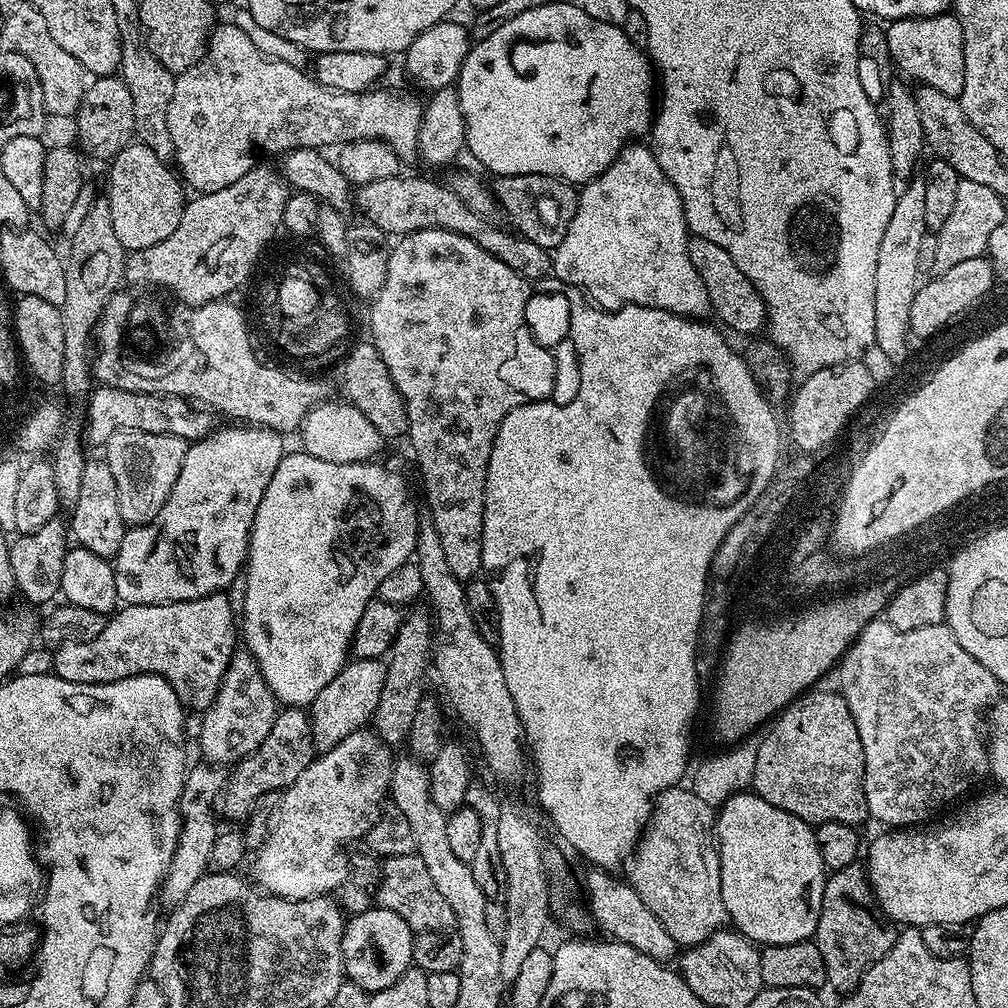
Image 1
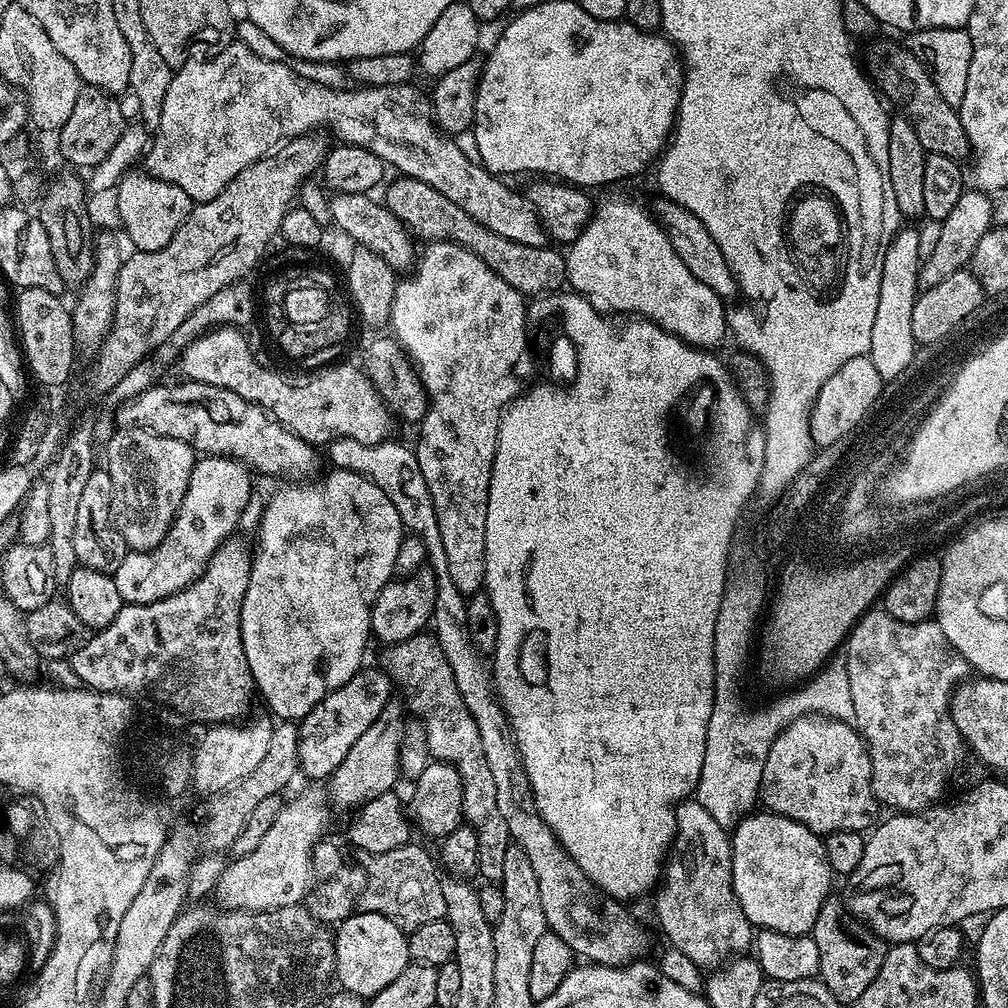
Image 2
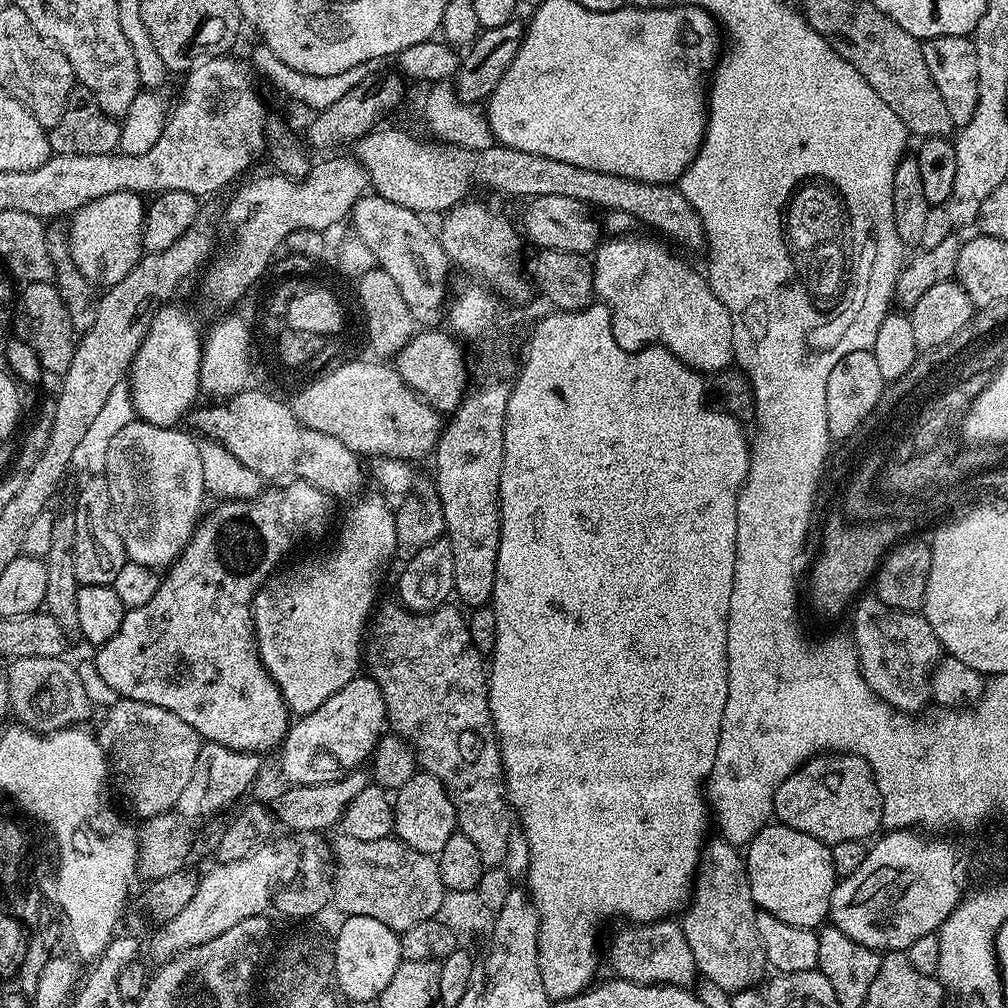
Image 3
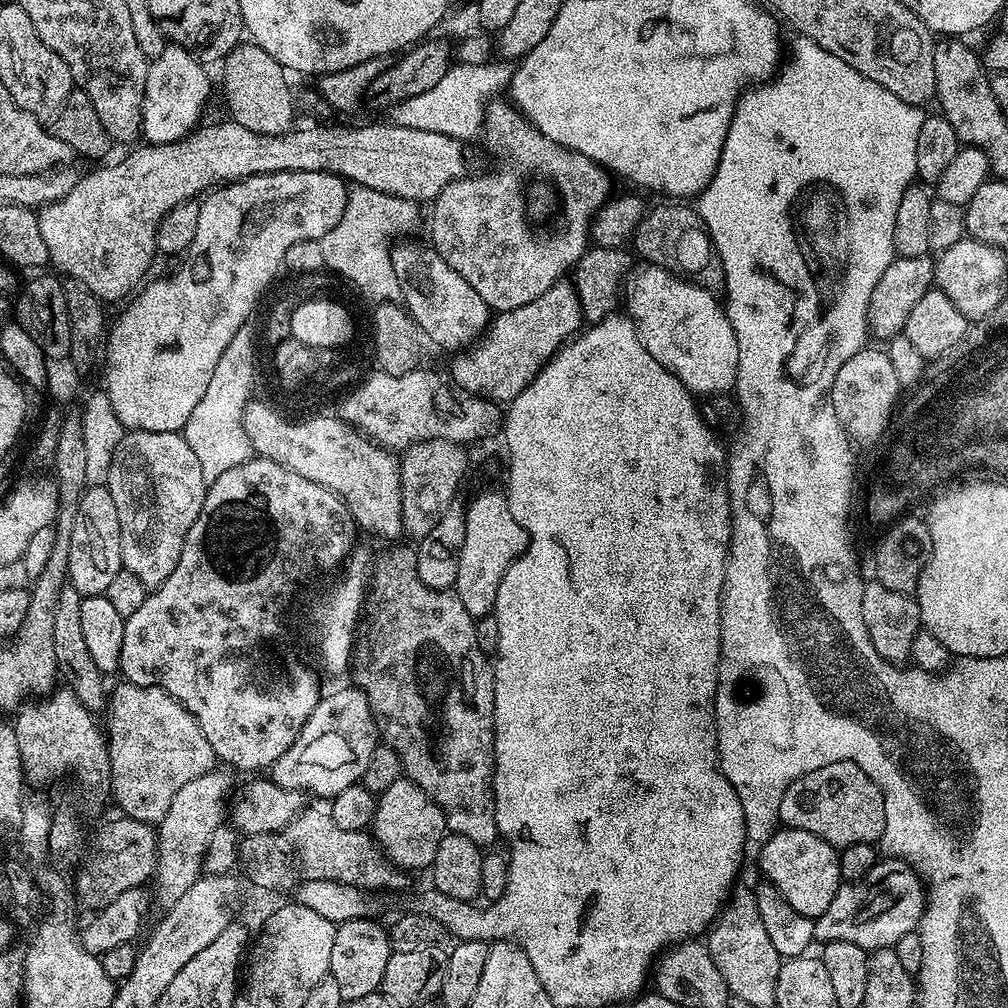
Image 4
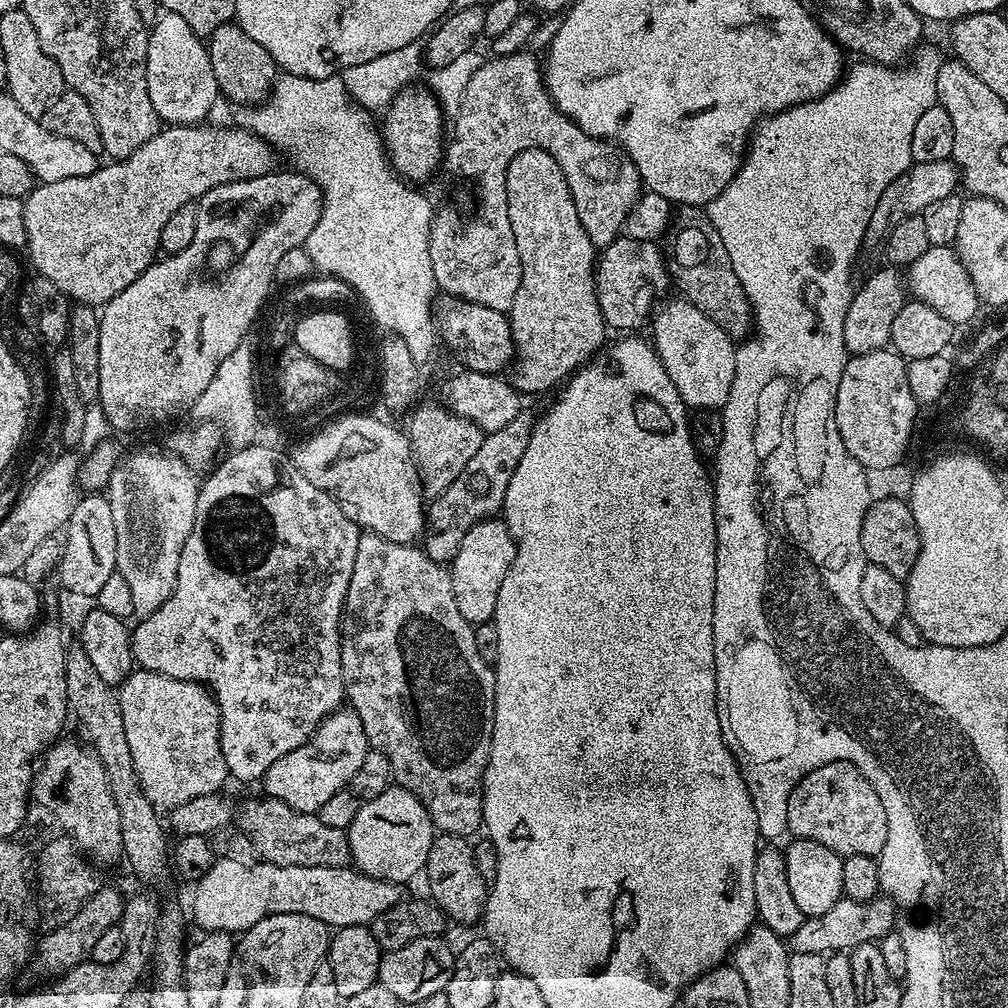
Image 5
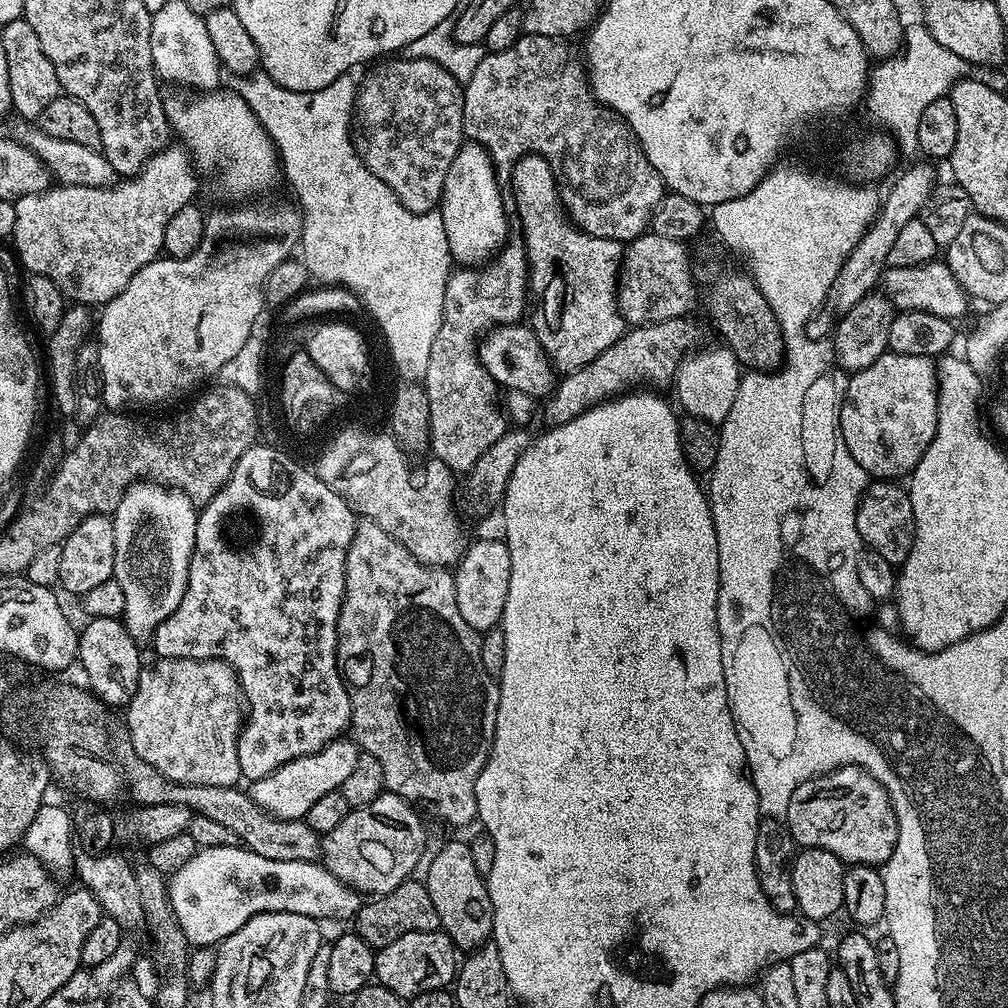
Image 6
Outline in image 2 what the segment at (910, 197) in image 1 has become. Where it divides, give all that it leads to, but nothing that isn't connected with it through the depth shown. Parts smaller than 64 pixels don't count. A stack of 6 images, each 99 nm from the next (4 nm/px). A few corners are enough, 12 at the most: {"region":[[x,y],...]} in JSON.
{"region":[[901,227],[882,260],[868,357],[882,379],[912,350],[919,227]]}

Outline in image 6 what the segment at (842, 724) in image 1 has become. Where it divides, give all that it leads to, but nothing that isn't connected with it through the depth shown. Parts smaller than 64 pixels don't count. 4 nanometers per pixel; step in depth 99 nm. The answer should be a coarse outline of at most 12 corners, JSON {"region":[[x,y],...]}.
{"region":[[864,768],[802,782],[786,827],[801,849],[887,864],[896,812]]}

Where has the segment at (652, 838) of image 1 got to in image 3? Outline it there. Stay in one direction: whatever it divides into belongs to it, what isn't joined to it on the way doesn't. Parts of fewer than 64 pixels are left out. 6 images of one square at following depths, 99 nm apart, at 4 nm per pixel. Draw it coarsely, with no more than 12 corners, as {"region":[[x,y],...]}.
{"region":[[709,839],[682,927],[729,994],[769,971],[748,865]]}

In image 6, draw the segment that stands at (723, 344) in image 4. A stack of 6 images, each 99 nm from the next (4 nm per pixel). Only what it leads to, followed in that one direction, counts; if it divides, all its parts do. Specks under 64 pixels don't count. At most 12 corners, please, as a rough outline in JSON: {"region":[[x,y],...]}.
{"region":[[727,346],[685,356],[674,389],[689,417],[730,414],[742,365]]}

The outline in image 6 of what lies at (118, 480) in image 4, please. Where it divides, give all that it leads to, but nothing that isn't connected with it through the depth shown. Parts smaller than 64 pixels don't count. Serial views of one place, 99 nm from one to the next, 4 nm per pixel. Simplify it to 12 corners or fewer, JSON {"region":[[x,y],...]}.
{"region":[[137,482],[111,513],[122,617],[144,646],[186,594],[197,505]]}

